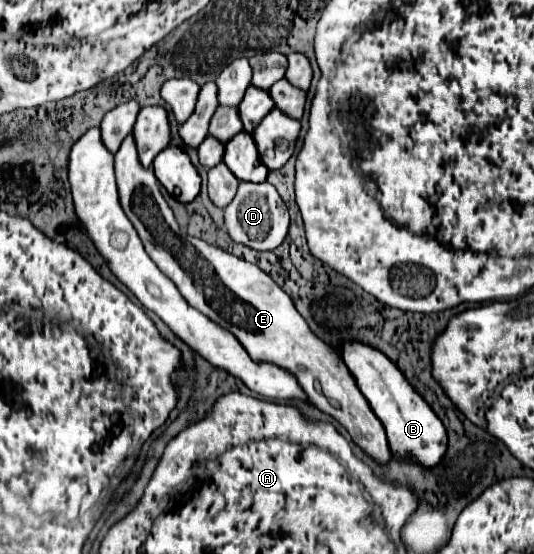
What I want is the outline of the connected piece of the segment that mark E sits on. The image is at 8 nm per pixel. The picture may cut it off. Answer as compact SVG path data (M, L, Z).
M127 135L115 153L115 177L121 207L135 225L147 255L155 261L163 275L175 283L183 299L197 311L203 311L203 315L207 315L213 323L235 335L255 363L275 363L295 375L311 403L315 403L323 413L335 417L349 431L351 439L371 457L379 463L387 463L389 445L383 425L371 411L365 395L359 391L357 381L343 363L341 355L311 333L295 309L293 299L265 271L181 231L171 207L161 195L153 167L141 165L133 135Z

